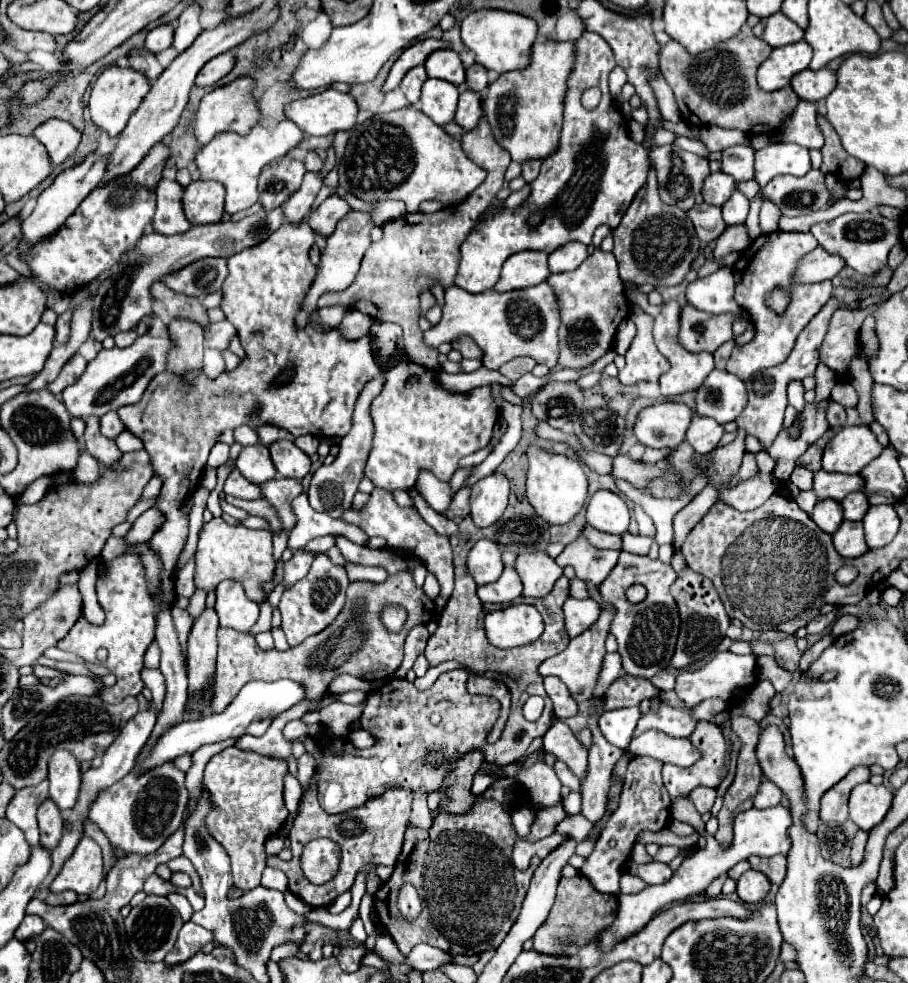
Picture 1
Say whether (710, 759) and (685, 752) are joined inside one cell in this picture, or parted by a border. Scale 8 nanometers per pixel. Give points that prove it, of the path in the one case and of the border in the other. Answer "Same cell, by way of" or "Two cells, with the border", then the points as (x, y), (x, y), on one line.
Two cells, with the border (664, 764), (688, 767), (700, 759), (700, 753), (696, 752), (695, 747), (693, 747), (688, 738)

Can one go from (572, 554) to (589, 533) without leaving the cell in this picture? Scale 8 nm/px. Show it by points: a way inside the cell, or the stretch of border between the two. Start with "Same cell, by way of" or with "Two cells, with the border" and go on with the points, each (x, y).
Two cells, with the border (580, 534), (583, 535), (583, 537), (585, 537), (585, 539), (587, 539), (587, 541), (591, 545), (594, 545), (596, 548), (602, 550), (621, 550)

